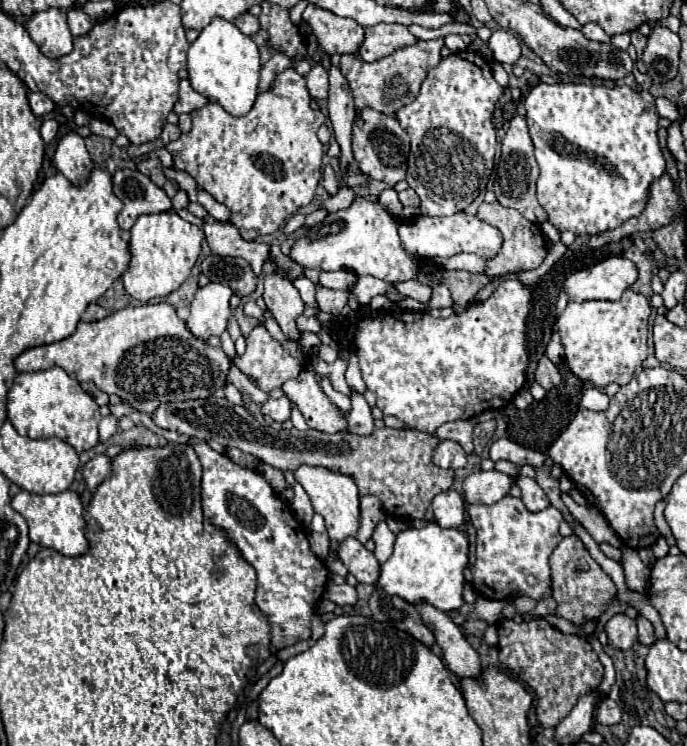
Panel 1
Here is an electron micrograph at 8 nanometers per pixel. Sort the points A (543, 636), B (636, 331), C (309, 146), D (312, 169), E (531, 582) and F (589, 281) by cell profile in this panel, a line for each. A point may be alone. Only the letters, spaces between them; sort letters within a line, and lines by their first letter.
A
B
C D
E
F

